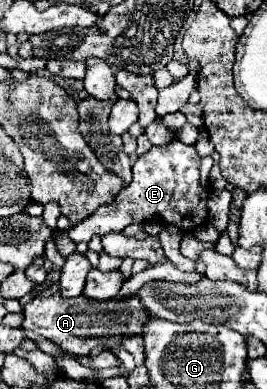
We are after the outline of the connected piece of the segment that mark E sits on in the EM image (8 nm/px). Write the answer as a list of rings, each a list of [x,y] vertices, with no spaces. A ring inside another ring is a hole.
[[[174,140],[166,146],[154,146],[150,152],[146,152],[144,156],[140,156],[134,166],[132,166],[132,184],[128,188],[124,188],[122,192],[118,192],[112,200],[112,204],[104,204],[98,212],[94,212],[92,216],[88,216],[88,220],[82,220],[76,228],[66,230],[68,236],[78,244],[78,242],[90,242],[94,236],[104,236],[108,232],[118,232],[124,230],[128,224],[136,224],[136,222],[146,222],[146,220],[160,220],[164,224],[172,224],[176,228],[180,228],[182,232],[190,232],[194,228],[198,228],[200,224],[206,222],[208,218],[208,188],[200,182],[200,156],[196,152],[194,146],[186,146],[180,140]]]

